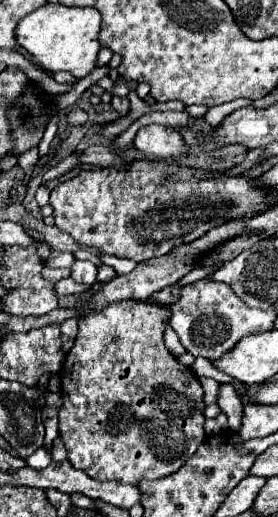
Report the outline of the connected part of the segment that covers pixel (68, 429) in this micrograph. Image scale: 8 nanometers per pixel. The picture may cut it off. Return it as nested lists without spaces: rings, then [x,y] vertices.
[[[119,301],[79,319],[79,335],[59,373],[63,397],[59,433],[71,465],[97,481],[137,485],[141,479],[173,475],[205,439],[203,387],[199,379],[195,379],[193,369],[179,363],[163,343],[169,319],[169,305],[151,305],[143,301]]]

